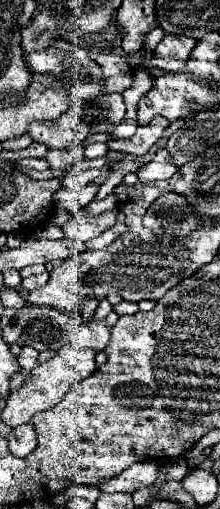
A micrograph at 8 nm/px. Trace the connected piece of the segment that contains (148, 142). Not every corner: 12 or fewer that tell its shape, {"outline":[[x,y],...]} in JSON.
{"outline":[[156,118],[128,140],[108,140],[108,148],[144,156],[170,126]]}

